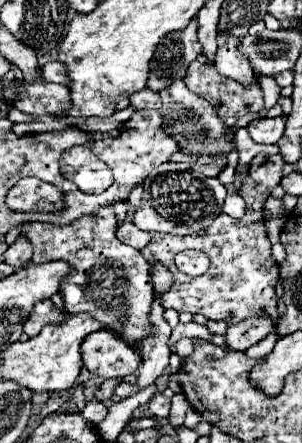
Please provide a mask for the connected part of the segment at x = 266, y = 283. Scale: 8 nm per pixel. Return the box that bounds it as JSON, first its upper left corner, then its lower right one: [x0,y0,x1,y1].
[142,155,284,325]

